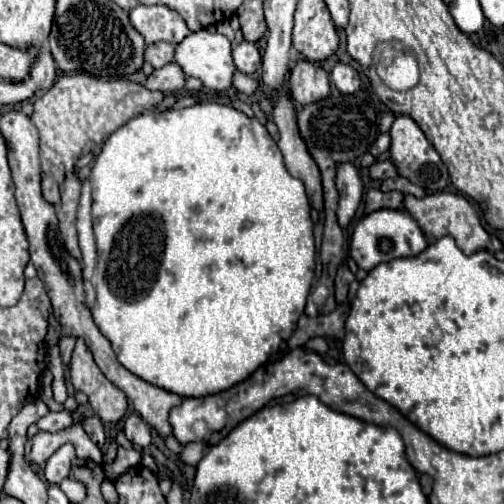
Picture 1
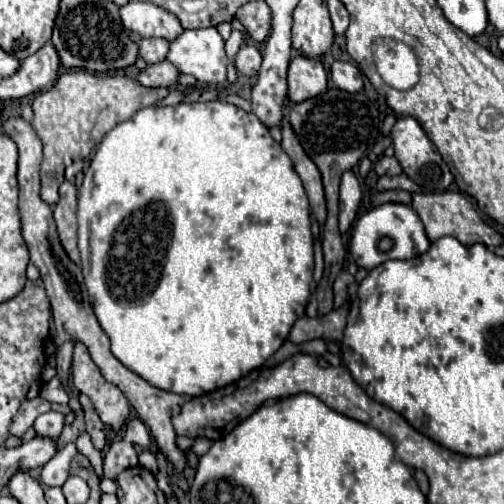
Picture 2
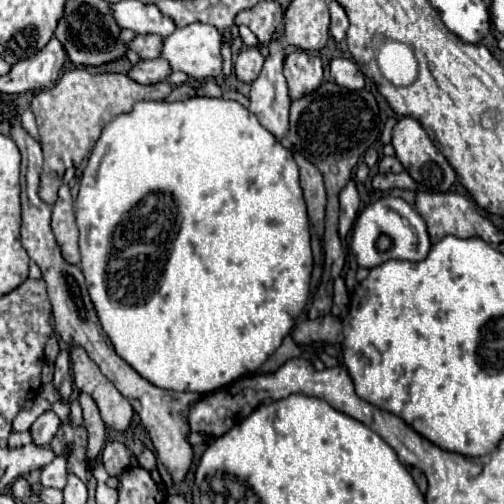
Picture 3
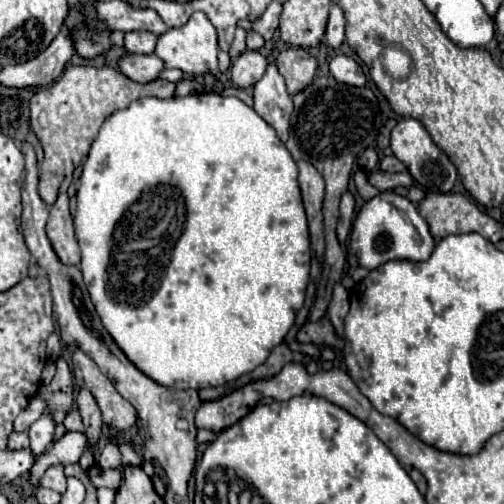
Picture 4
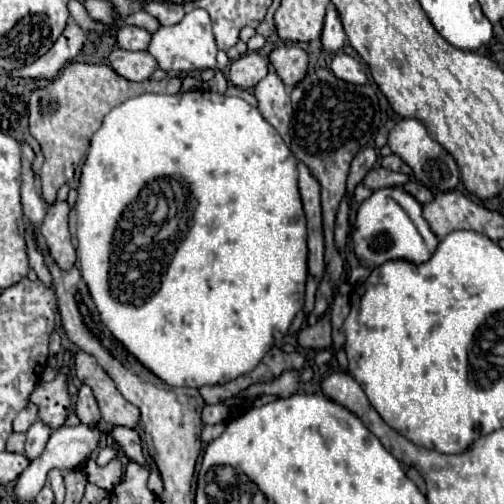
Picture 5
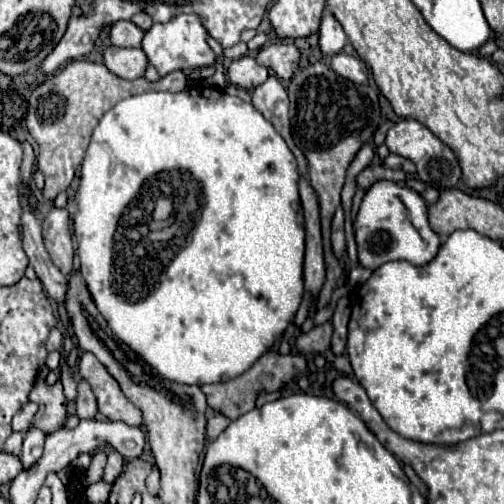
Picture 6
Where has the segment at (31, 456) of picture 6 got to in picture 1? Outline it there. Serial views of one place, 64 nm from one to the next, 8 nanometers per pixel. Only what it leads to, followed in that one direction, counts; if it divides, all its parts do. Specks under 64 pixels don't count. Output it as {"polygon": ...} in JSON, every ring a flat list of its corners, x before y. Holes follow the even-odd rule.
{"polygon":[[62,410,62,412,48,412,46,416,42,416,36,426,44,432,60,432,64,428,68,428,72,424,72,416,68,410]]}

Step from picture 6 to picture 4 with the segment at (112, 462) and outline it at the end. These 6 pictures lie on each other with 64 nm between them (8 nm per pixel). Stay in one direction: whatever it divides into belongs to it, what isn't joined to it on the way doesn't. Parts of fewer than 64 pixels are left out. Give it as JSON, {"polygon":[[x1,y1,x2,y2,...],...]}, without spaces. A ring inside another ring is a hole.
{"polygon":[[92,464,92,466,88,468,88,476,90,476,90,480,92,480,92,484,94,484,96,488,106,486,106,488,112,488,112,490,116,490,116,488,120,486,120,480,122,480,118,468,110,468,110,470,100,470,100,472,96,472,96,464]]}

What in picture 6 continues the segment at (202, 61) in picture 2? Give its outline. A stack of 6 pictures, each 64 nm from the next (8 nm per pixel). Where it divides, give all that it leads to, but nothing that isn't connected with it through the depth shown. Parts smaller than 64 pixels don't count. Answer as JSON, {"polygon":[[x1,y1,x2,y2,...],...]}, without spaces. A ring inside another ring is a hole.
{"polygon":[[180,14,172,18,170,22,156,22,150,30,144,32,142,38,142,50,148,56,148,64,158,70,160,76,166,76,172,70,186,70,186,68,202,68,212,66,216,60,216,54,206,42,206,28,202,26,200,16,194,14]]}

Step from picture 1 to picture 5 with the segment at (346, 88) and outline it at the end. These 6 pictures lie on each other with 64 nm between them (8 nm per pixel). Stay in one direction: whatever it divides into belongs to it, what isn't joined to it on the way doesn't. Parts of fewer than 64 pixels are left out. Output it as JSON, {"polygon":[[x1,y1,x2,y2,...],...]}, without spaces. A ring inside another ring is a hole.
{"polygon":[[336,54,332,58,330,70,340,80,346,80,346,82,352,82,352,84,364,84,366,82,366,72,364,72,362,64,358,60,354,60,352,56,348,56,348,54]]}

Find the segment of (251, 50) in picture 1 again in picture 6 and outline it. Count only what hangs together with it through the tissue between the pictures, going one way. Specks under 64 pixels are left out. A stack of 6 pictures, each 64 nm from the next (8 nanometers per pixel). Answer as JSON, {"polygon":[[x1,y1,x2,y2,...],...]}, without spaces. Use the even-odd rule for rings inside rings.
{"polygon":[[242,56,230,64,228,78,234,86,240,86,244,90,254,90,256,86,264,84,264,80,268,80,268,70,256,64,252,56]]}

